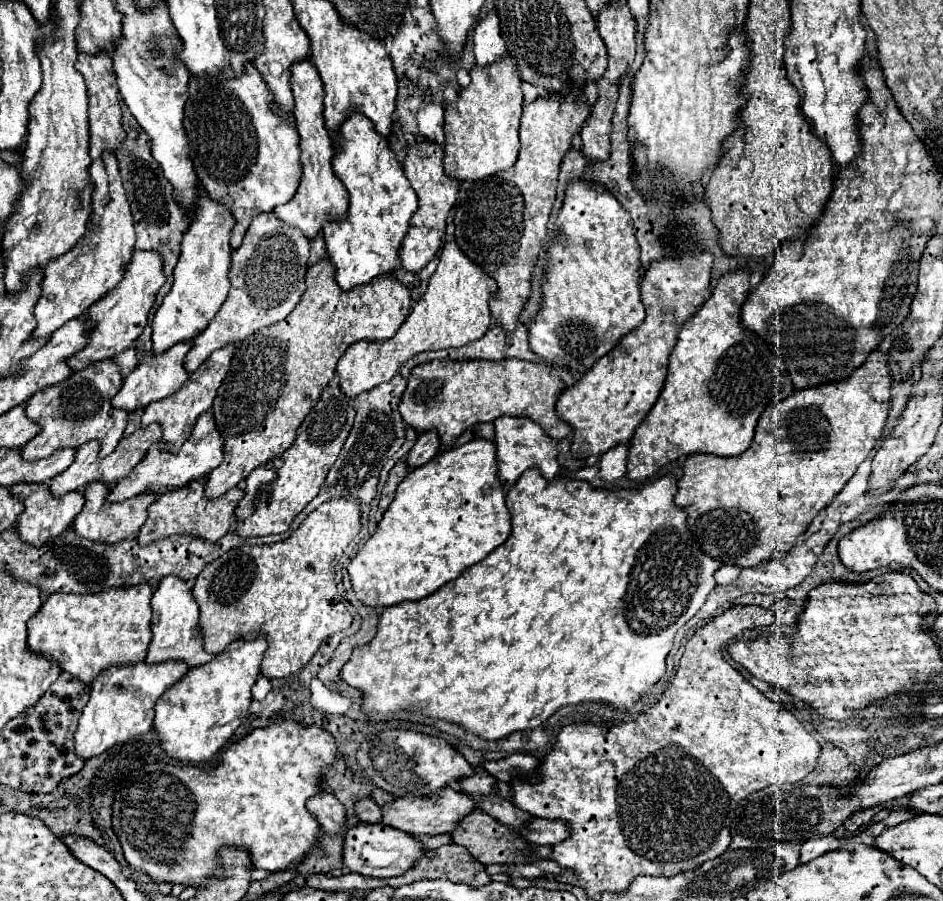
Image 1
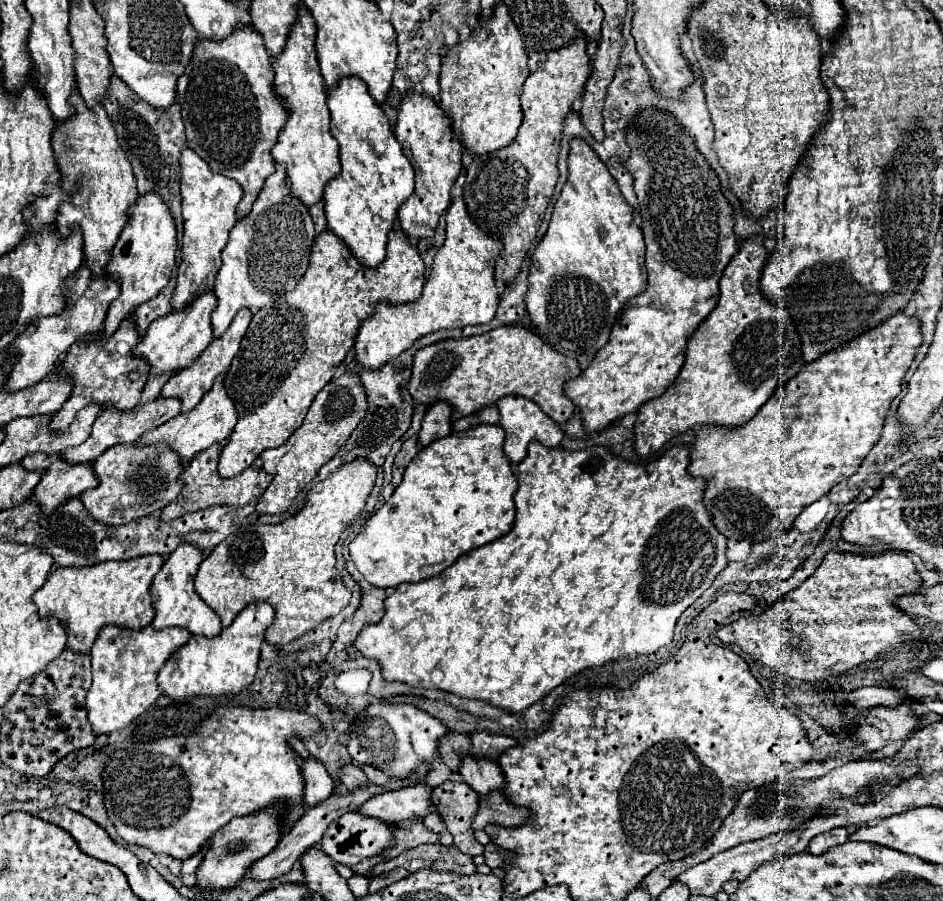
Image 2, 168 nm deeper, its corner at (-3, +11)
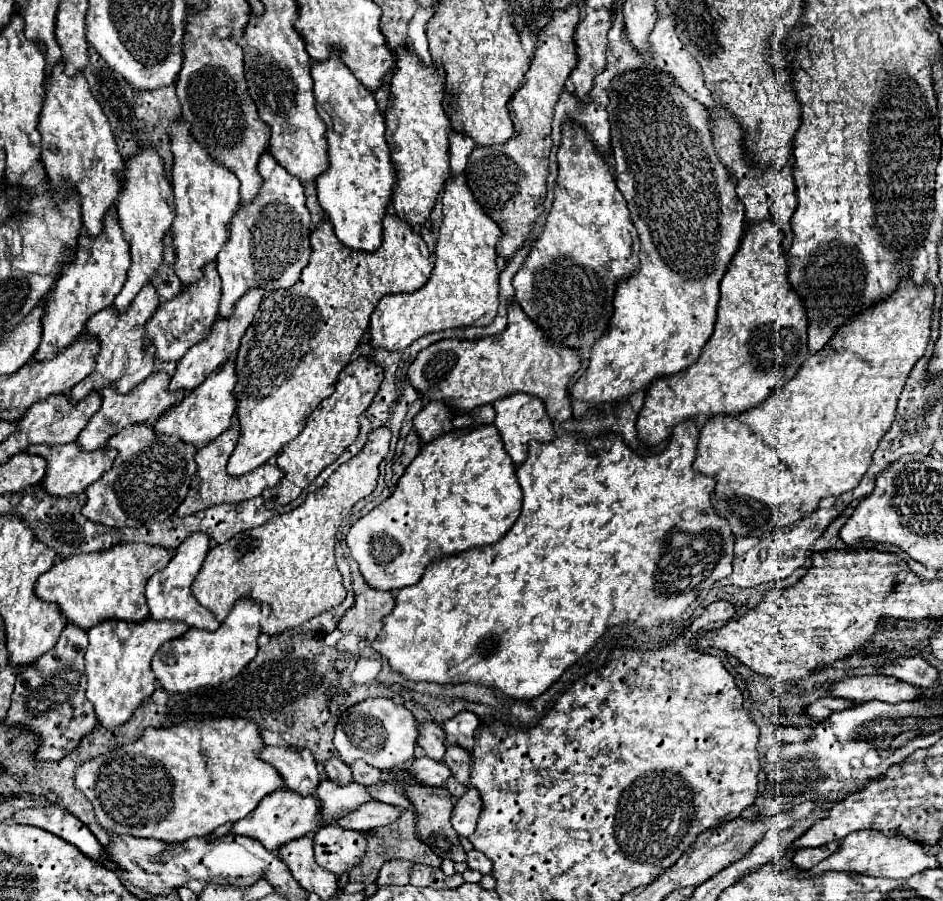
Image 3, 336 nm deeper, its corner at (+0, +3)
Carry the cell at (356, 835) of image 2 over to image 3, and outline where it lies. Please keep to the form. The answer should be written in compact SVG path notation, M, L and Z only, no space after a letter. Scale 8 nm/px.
M326 825L318 837L314 837L316 863L338 877L348 873L366 855L368 841L364 833L350 831L340 825Z

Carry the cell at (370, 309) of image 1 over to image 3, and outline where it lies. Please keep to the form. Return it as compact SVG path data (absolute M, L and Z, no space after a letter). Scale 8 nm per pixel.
M394 213L384 217L384 241L374 253L352 251L338 241L328 221L322 221L310 235L312 255L308 265L302 269L300 281L282 293L272 293L258 309L250 329L242 337L236 355L236 387L234 397L238 403L236 417L240 421L240 439L228 459L228 475L240 477L256 467L264 465L270 457L278 455L290 439L296 439L306 427L306 417L320 405L324 397L334 391L338 373L350 363L354 349L358 347L374 307L384 295L390 293L414 293L430 277L430 253L420 237L406 221L398 221Z

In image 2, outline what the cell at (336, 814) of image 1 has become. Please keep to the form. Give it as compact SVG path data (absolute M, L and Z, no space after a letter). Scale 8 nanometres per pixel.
M315 757L303 759L303 781L305 781L305 803L311 807L333 793L333 779L329 777L323 763Z

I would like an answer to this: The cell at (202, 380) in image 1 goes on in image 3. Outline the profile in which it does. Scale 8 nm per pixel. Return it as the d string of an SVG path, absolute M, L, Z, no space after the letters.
M250 289L250 293L246 293L246 297L240 297L238 305L234 305L234 315L228 317L228 319L218 319L214 323L214 329L210 331L210 337L206 337L206 341L202 341L202 345L194 345L190 349L190 353L186 353L186 357L182 357L182 361L178 361L176 365L176 373L174 377L170 379L170 391L194 391L198 385L204 383L204 379L214 373L216 369L220 369L220 365L224 365L228 359L234 359L236 357L236 351L238 351L238 345L240 345L240 339L244 337L246 329L250 327L258 307L260 307L260 301L262 301L262 289Z

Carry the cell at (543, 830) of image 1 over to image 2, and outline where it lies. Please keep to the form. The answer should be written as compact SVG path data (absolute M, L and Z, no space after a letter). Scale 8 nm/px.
M489 793L489 797L481 797L481 805L477 817L473 817L473 829L485 829L485 825L501 825L501 827L517 827L525 823L529 813L521 807L513 807L501 793Z

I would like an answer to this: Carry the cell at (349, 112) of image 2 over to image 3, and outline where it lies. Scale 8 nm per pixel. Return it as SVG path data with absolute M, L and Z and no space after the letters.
M332 53L328 61L312 65L312 79L316 109L328 127L326 139L330 157L330 169L316 179L318 201L326 219L332 223L336 237L346 247L372 253L382 245L382 221L398 181L384 139L384 115L380 113L374 95L360 85L336 53Z

